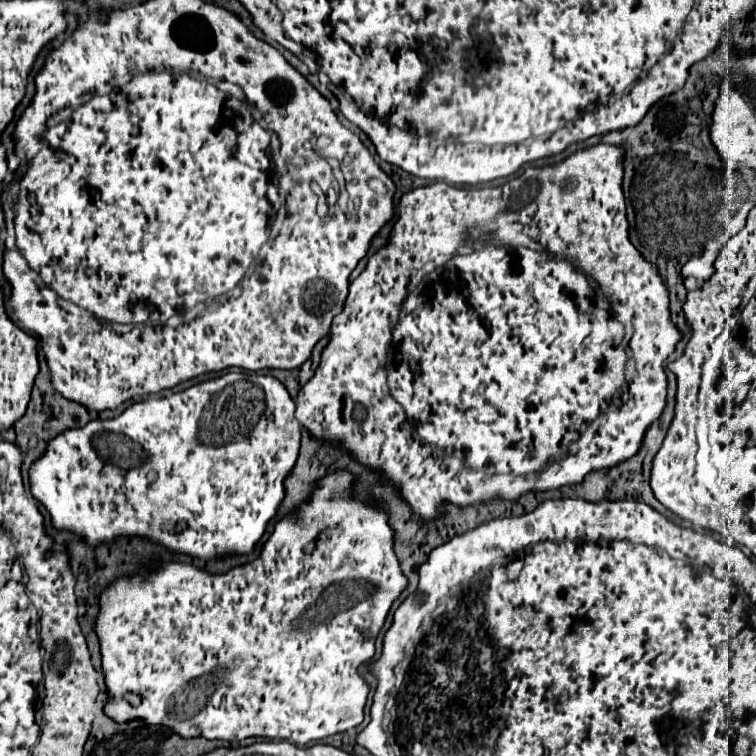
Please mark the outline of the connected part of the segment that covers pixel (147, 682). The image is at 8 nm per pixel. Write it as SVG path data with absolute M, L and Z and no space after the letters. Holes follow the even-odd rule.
M342 471L324 477L318 483L318 489L312 495L310 503L302 505L294 517L286 517L280 523L276 523L274 533L264 543L260 557L250 561L244 567L236 567L228 571L226 575L210 575L209 572L194 565L175 561L162 563L160 569L152 575L130 577L130 581L114 581L114 585L106 589L106 597L102 597L102 613L98 615L98 621L96 621L106 685L112 695L112 701L106 705L106 715L110 715L120 723L140 717L150 725L168 725L182 737L202 735L206 739L222 739L230 743L240 742L247 737L270 737L270 739L284 739L298 746L305 746L311 741L318 741L328 735L342 733L360 725L364 719L364 705L366 705L366 695L370 687L358 675L358 667L372 659L376 635L380 633L386 621L390 605L406 589L408 581L400 573L398 557L392 549L394 531L388 525L386 513L380 507L364 505L352 499L350 497L352 479L354 477L350 473L342 473ZM128 693L140 695L140 705L122 703L122 697Z

